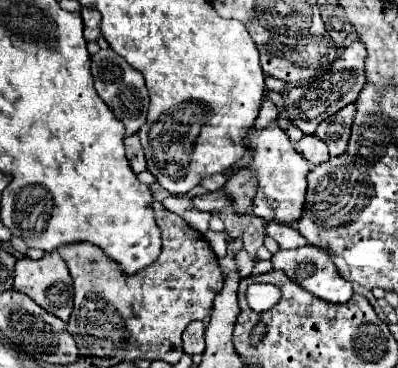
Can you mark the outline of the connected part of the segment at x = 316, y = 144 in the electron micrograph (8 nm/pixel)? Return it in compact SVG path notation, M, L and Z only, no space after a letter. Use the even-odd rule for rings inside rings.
M302 136L302 140L298 144L294 144L294 148L308 160L312 162L314 166L316 164L322 164L326 162L330 156L328 156L328 148L322 140L318 140L316 136Z

